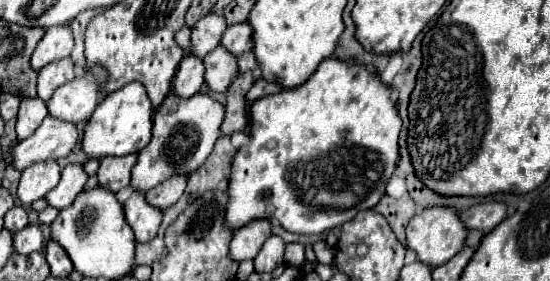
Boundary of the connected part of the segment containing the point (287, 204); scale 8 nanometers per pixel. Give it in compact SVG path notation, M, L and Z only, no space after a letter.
M329 57L329 59L323 59L317 67L317 71L299 87L295 89L283 89L275 95L267 95L259 101L255 101L251 105L251 127L249 127L249 133L251 133L251 143L249 145L243 145L235 159L233 159L233 167L231 167L231 179L229 179L229 203L227 203L227 213L225 213L225 223L227 227L231 229L239 229L243 227L245 223L253 221L253 219L271 219L271 221L277 221L283 229L291 231L291 233L323 233L323 231L329 231L333 227L341 227L343 223L351 221L357 213L359 213L359 207L361 209L373 209L381 197L385 195L385 185L387 181L391 179L393 171L395 171L395 165L399 161L399 133L401 133L401 117L397 113L397 101L395 101L395 95L393 95L393 87L383 83L379 73L371 71L369 67L361 65L361 63L355 63L355 65L347 65L345 61L339 61L335 57Z

